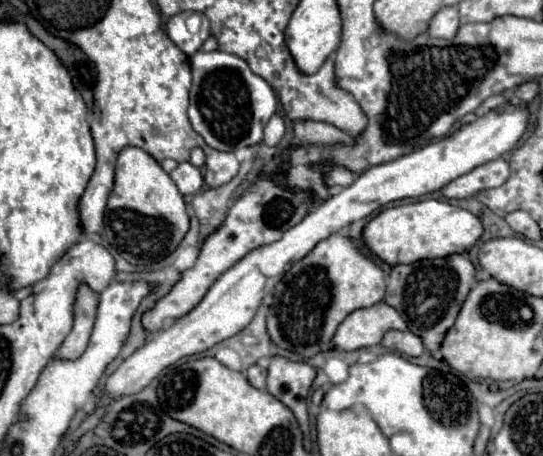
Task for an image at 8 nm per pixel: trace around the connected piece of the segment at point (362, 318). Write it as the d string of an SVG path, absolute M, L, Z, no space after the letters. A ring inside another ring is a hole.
M380 301L368 309L358 309L350 313L338 325L332 341L338 349L356 351L362 347L378 345L384 333L390 329L406 331L408 327L406 327L406 321L400 317L400 313L396 313L396 309Z

